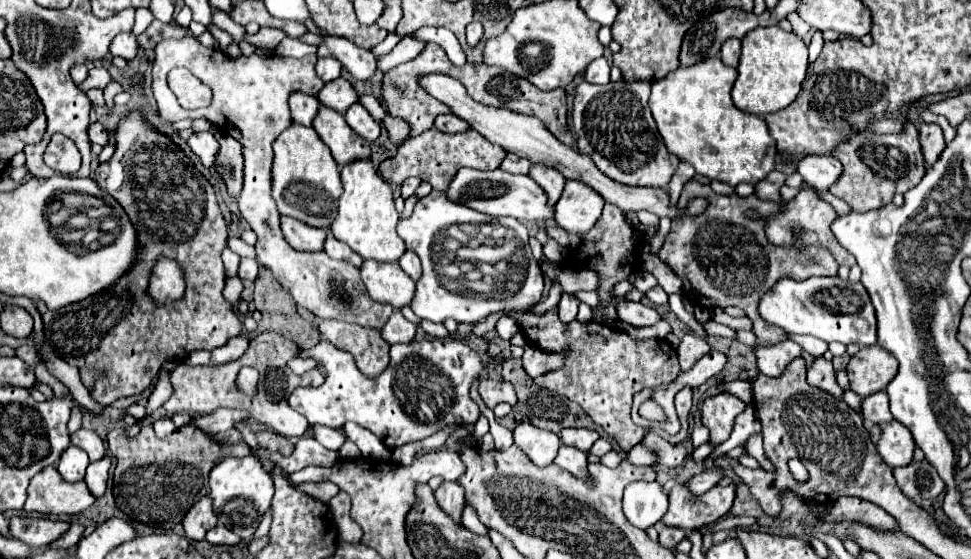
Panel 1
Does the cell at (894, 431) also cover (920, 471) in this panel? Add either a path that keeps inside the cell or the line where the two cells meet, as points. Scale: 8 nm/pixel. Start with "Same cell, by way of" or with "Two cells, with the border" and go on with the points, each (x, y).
Two cells, with the border (892, 469), (909, 465), (914, 460)

